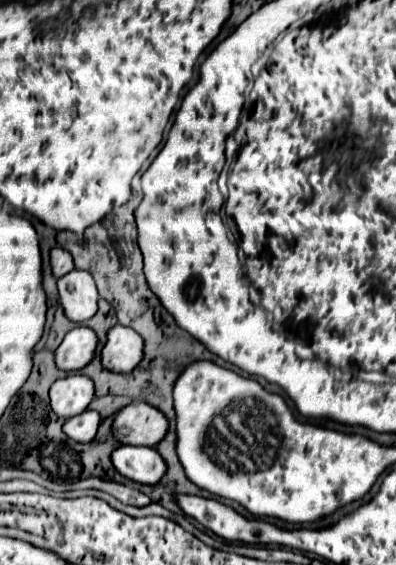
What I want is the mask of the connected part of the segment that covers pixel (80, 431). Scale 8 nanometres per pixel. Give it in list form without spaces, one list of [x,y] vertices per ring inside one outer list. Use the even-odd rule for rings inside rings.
[[[86,409],[84,413],[66,419],[64,425],[62,425],[62,431],[64,431],[70,439],[74,439],[74,441],[78,441],[78,443],[88,443],[88,441],[92,441],[92,437],[96,435],[98,425],[100,425],[100,415],[98,415],[96,411]]]

